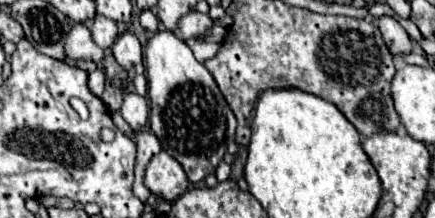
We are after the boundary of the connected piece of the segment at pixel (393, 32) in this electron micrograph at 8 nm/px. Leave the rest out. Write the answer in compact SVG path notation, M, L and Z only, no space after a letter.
M380 16L378 18L378 28L386 40L388 50L394 56L406 56L412 52L412 40L408 36L408 32L390 16Z

